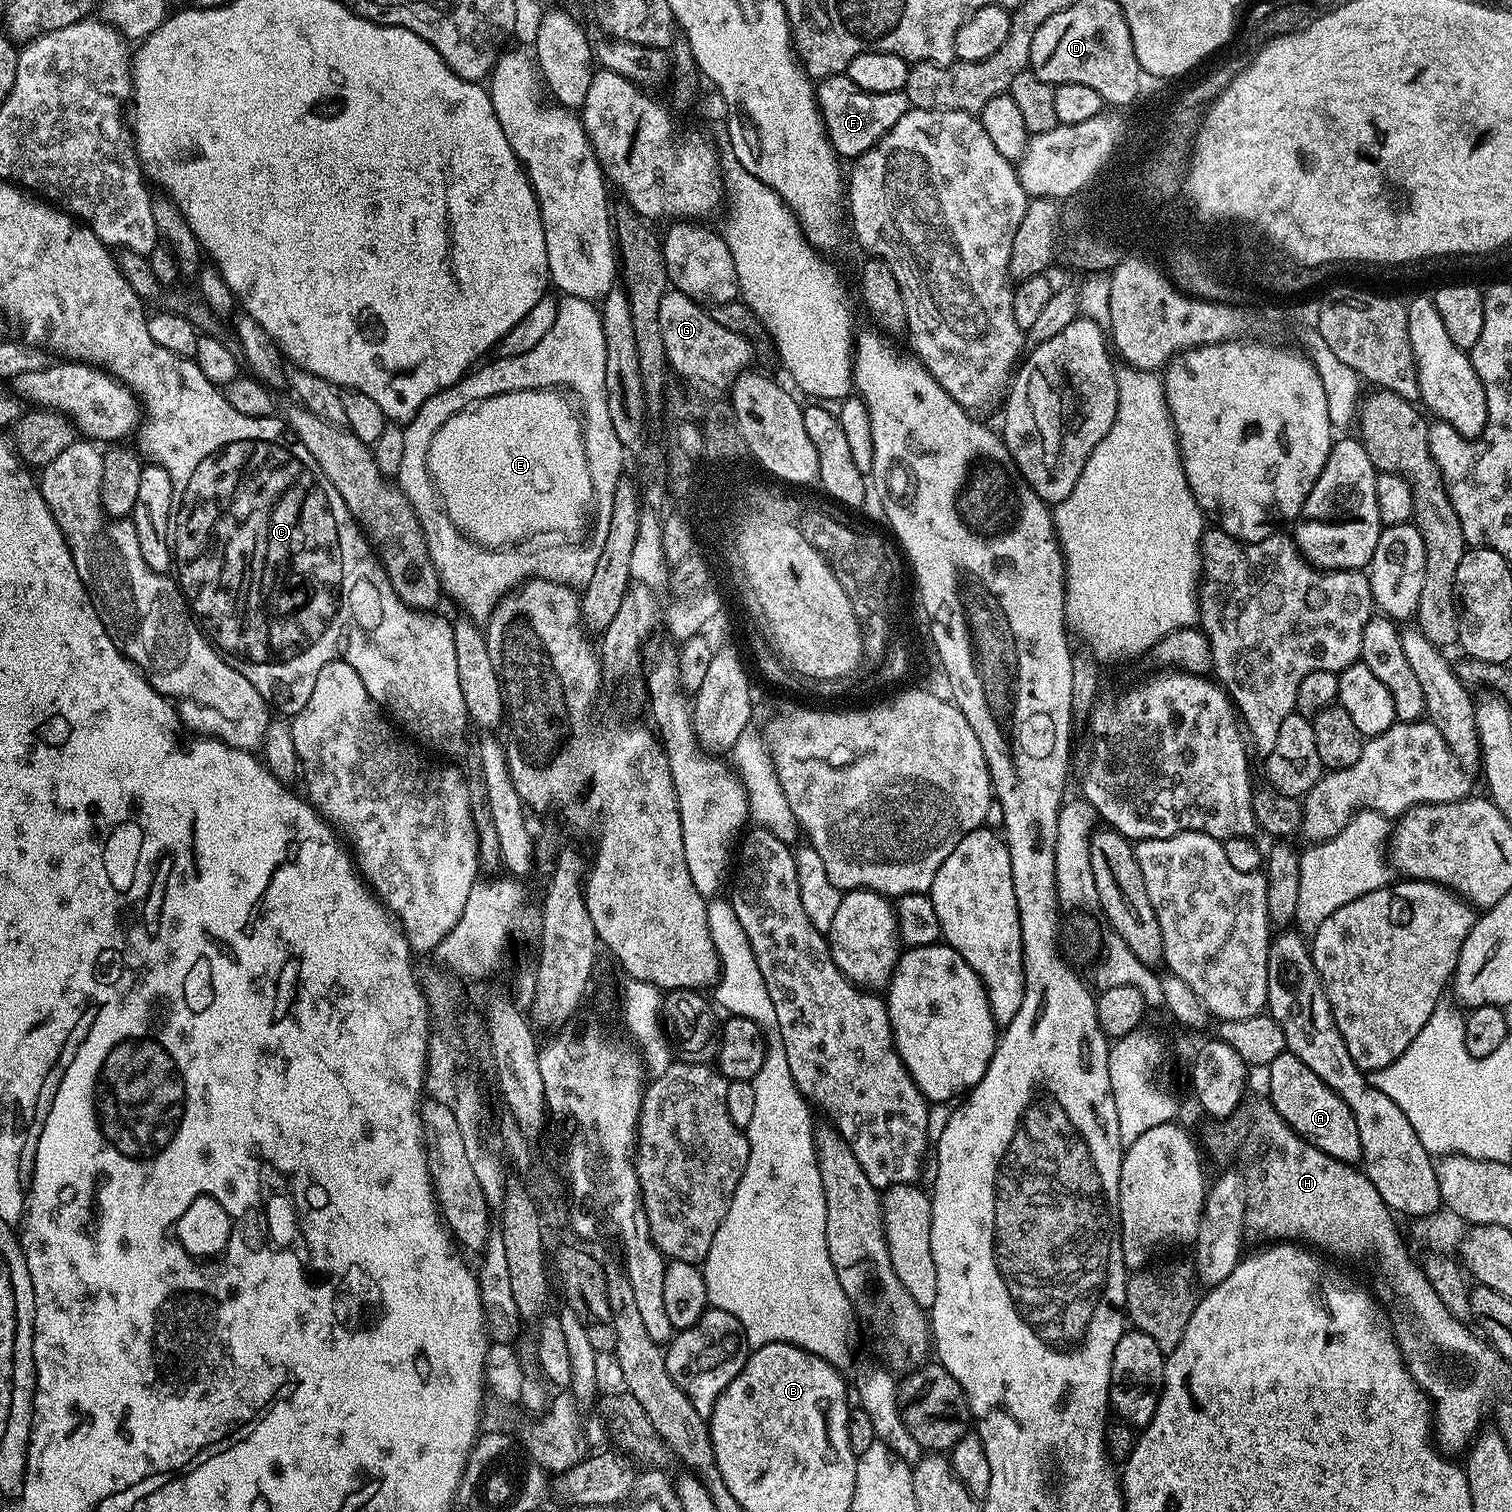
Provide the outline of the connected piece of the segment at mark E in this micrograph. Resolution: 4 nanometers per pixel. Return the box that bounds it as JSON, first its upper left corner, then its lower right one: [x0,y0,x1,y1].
[426,388,589,544]

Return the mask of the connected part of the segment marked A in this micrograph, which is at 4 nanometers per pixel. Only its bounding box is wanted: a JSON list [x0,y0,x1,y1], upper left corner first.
[1266,1051,1362,1166]

